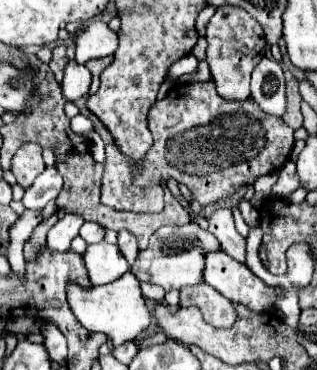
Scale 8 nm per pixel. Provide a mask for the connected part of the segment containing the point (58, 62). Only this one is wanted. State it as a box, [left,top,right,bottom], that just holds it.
[48,44,68,84]

